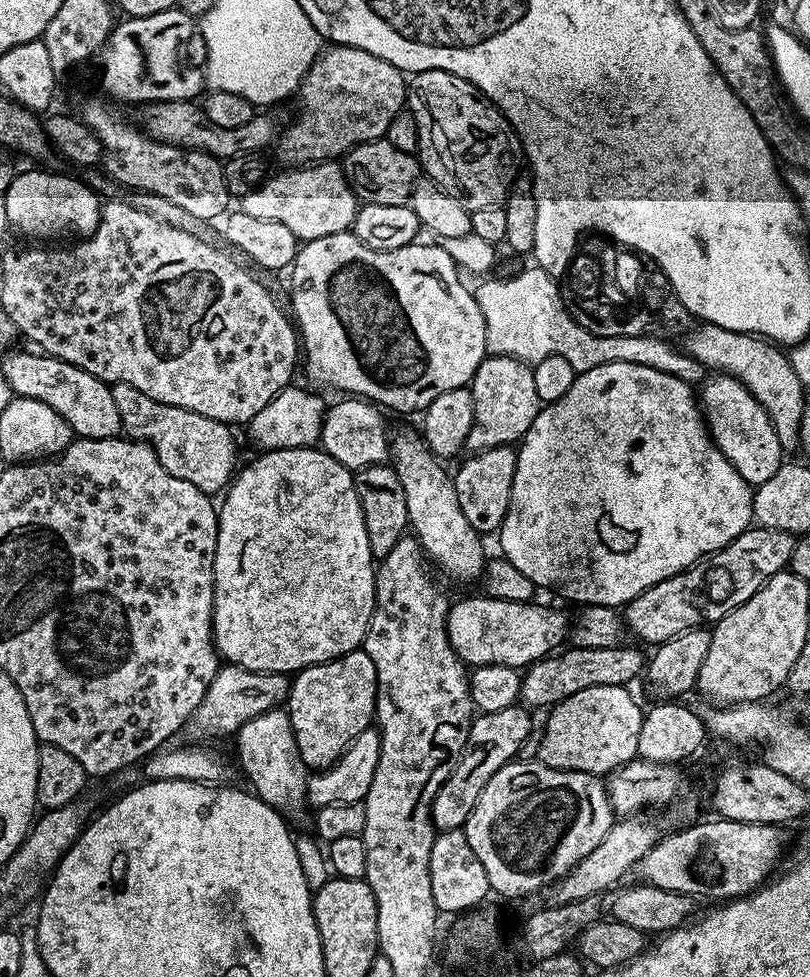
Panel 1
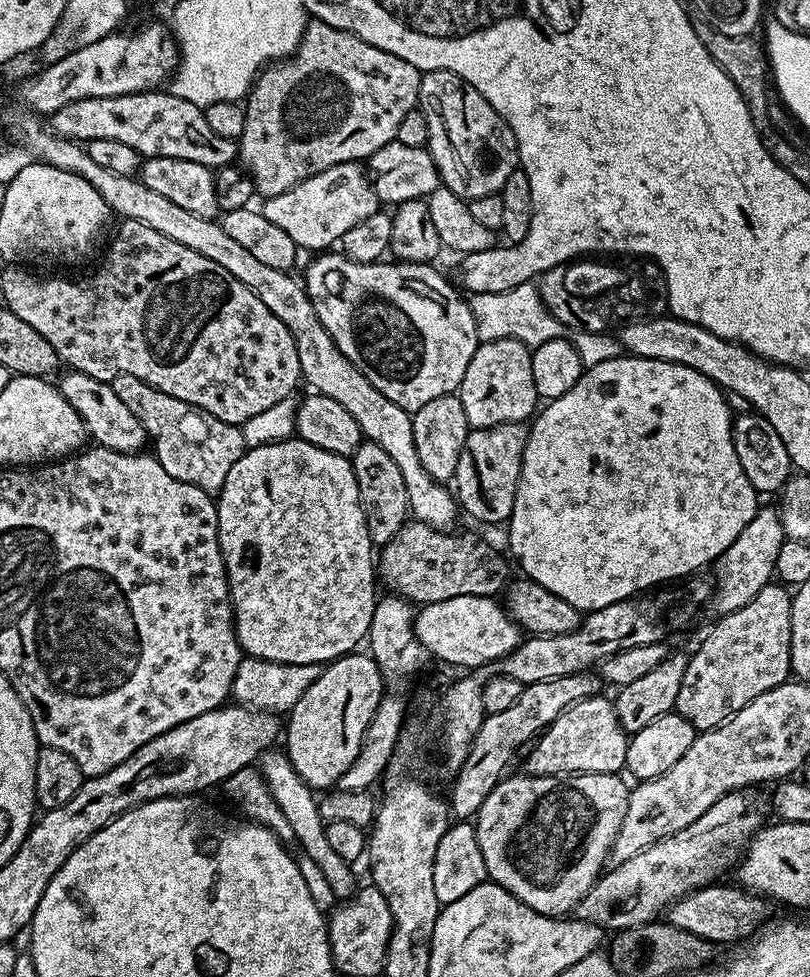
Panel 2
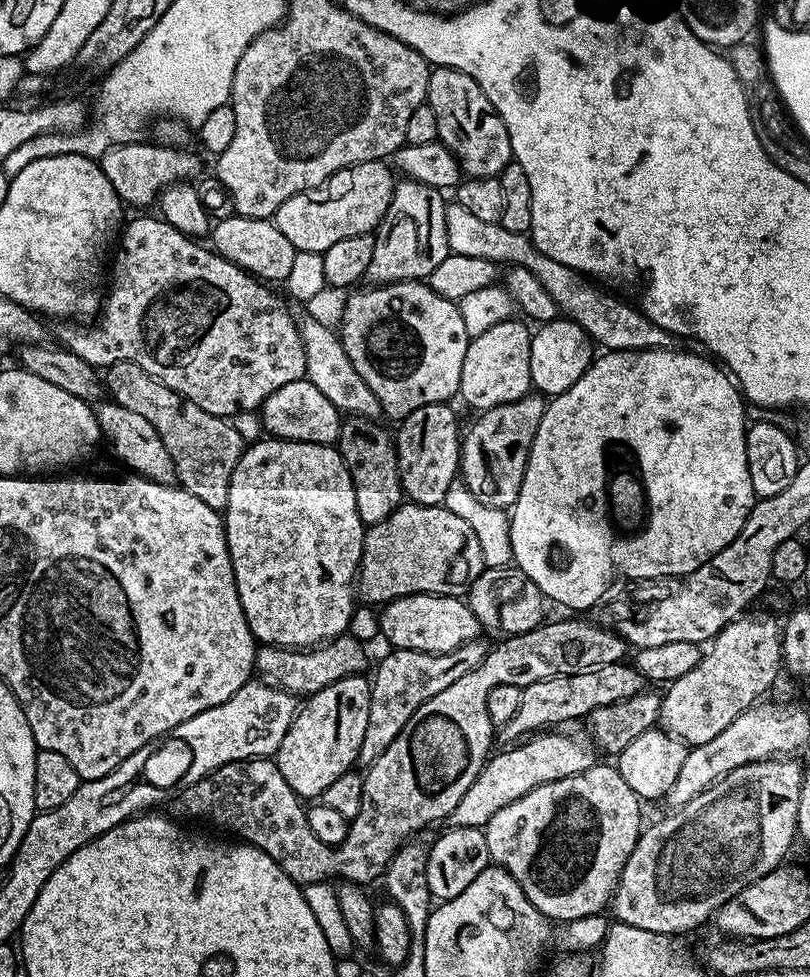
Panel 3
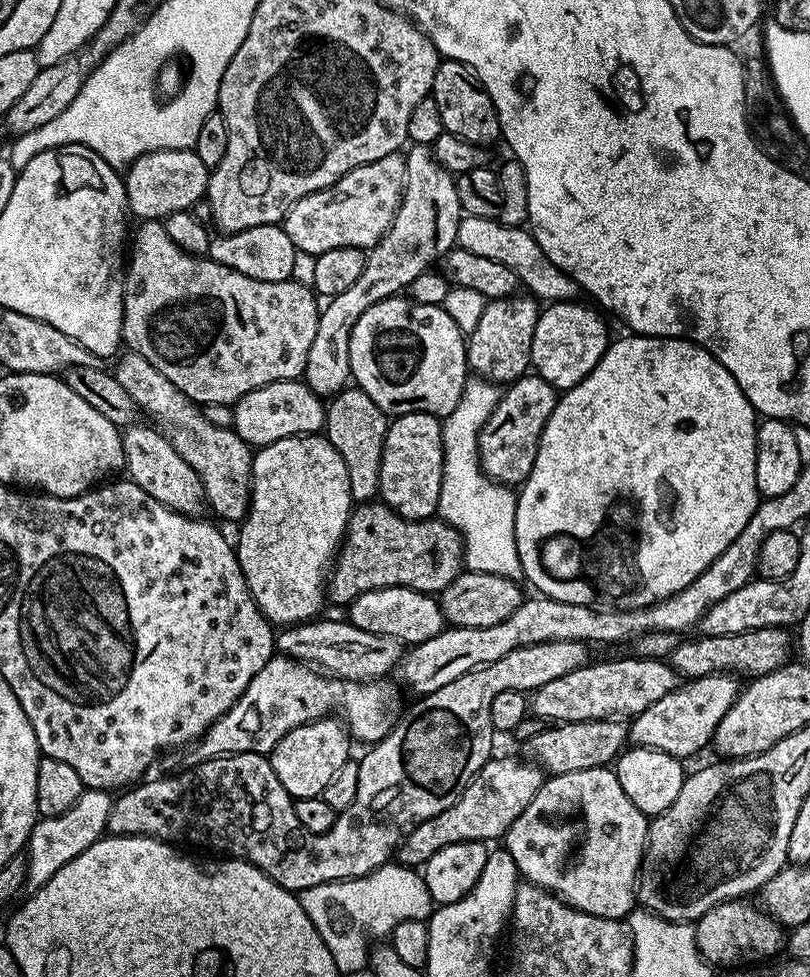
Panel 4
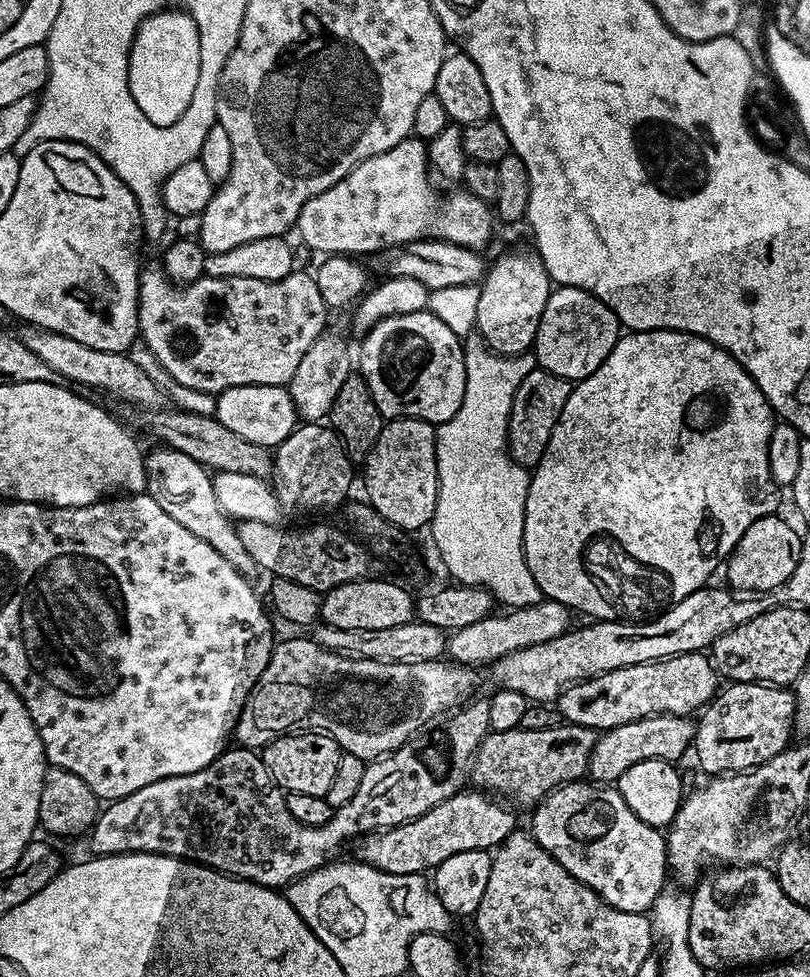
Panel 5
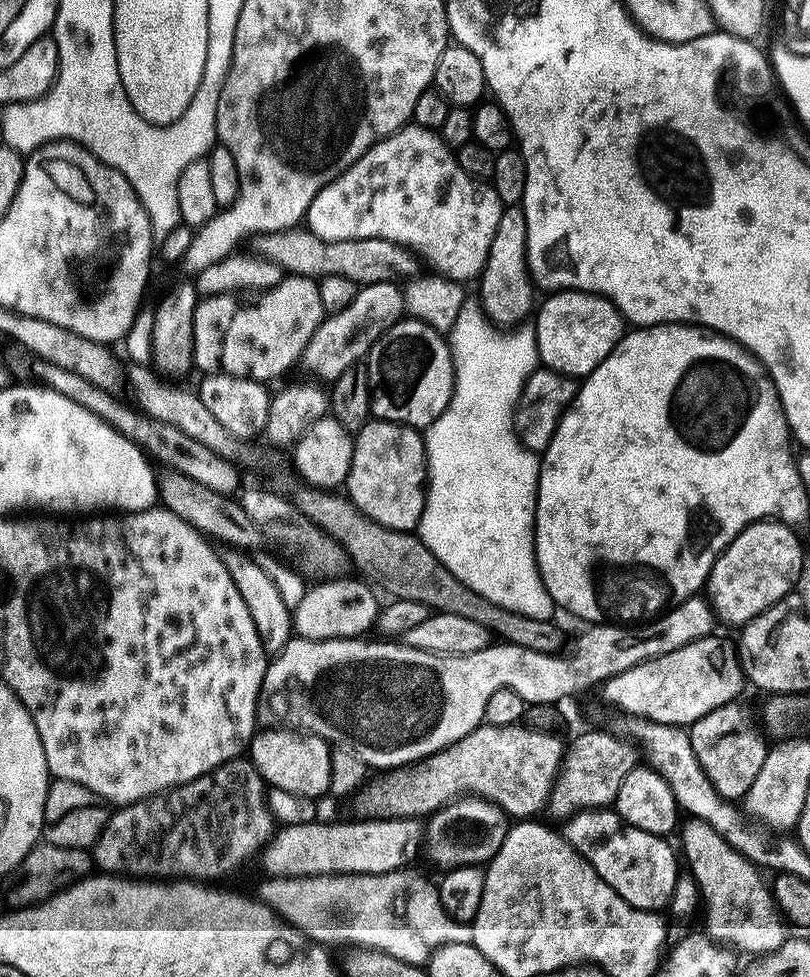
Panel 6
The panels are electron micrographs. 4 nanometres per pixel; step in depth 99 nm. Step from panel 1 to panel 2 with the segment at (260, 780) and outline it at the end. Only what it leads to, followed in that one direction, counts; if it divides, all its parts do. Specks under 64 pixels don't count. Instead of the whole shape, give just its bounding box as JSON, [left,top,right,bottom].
[258,750,358,901]

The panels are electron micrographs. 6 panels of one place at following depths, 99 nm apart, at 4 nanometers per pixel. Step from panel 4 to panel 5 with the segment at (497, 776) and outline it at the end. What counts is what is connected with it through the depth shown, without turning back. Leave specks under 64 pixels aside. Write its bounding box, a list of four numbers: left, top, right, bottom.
[359,790,518,874]

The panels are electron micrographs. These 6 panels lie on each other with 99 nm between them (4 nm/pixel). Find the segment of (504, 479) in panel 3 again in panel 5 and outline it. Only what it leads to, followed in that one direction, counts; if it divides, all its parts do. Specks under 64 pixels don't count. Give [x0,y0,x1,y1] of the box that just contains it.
[508,366,573,469]

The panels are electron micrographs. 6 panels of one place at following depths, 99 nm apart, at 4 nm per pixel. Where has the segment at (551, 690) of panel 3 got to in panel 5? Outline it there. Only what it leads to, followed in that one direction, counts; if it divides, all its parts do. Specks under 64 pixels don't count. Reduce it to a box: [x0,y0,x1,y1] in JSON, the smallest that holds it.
[558,652,716,730]

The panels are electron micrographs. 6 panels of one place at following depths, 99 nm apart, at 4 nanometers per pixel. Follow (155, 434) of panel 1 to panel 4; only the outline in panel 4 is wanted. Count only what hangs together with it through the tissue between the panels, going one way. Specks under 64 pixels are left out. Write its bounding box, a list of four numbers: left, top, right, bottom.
[114,350,254,521]

